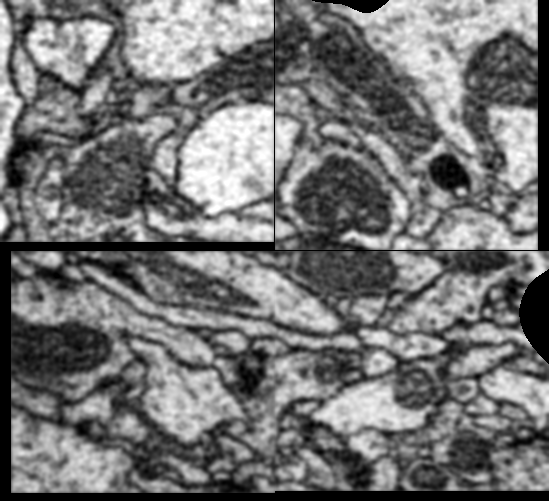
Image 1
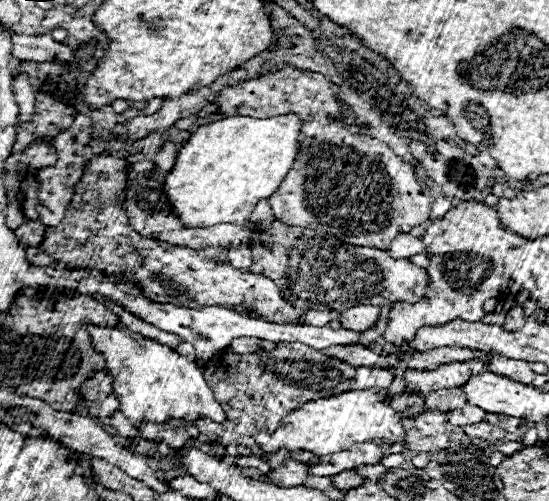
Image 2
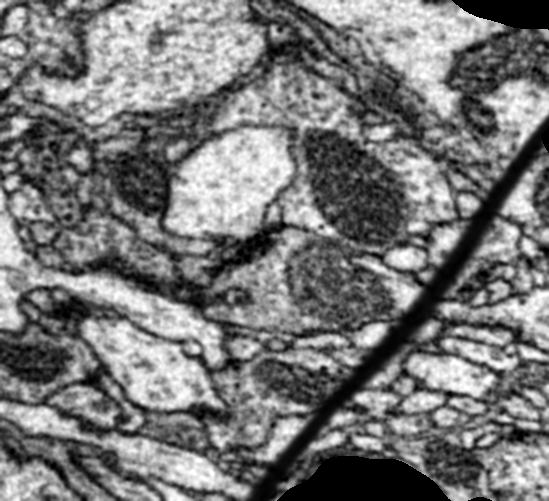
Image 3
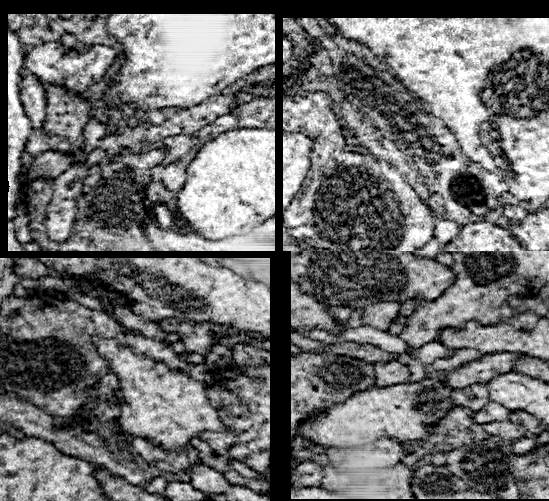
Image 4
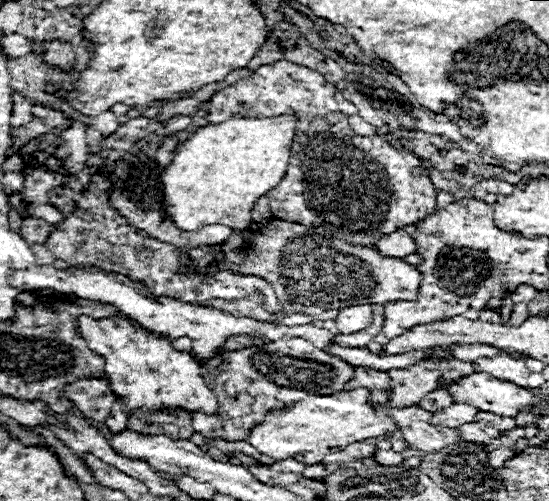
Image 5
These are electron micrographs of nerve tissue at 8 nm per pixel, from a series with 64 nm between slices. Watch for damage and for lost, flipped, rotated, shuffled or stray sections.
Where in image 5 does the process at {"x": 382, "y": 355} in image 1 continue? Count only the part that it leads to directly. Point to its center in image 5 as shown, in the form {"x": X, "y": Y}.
{"x": 376, "y": 380}

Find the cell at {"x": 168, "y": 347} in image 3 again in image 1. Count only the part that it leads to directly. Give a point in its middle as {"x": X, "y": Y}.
{"x": 184, "y": 404}

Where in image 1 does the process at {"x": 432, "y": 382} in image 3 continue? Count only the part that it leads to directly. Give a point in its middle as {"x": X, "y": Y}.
{"x": 539, "y": 398}

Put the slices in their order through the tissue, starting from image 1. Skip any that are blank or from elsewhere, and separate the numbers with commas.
1, 4, 2, 5, 3

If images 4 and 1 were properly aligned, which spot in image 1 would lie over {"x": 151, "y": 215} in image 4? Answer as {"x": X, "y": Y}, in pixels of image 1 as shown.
{"x": 142, "y": 193}

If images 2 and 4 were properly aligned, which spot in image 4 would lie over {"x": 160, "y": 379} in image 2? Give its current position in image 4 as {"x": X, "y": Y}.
{"x": 155, "y": 386}

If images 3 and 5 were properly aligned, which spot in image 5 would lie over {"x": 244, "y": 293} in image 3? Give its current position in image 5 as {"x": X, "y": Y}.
{"x": 232, "y": 284}

